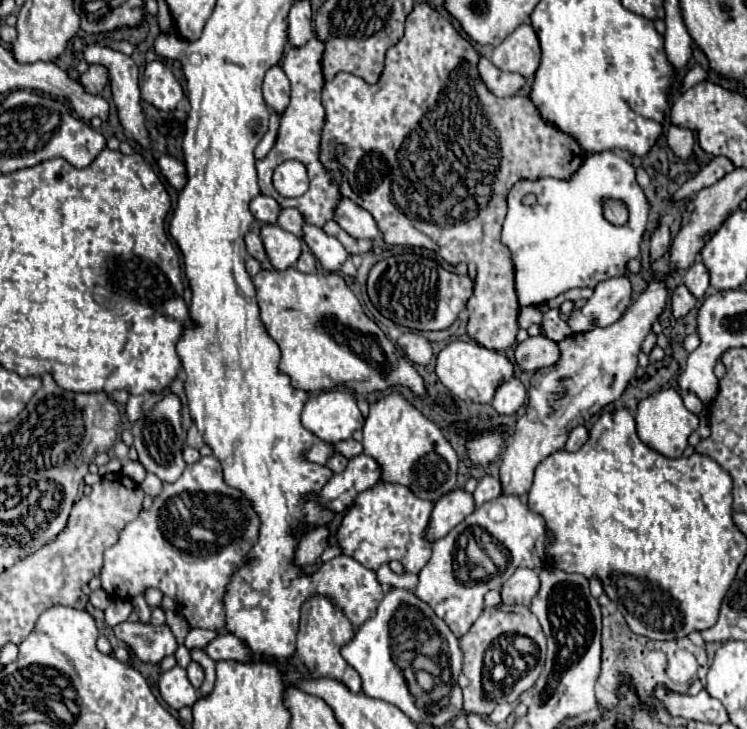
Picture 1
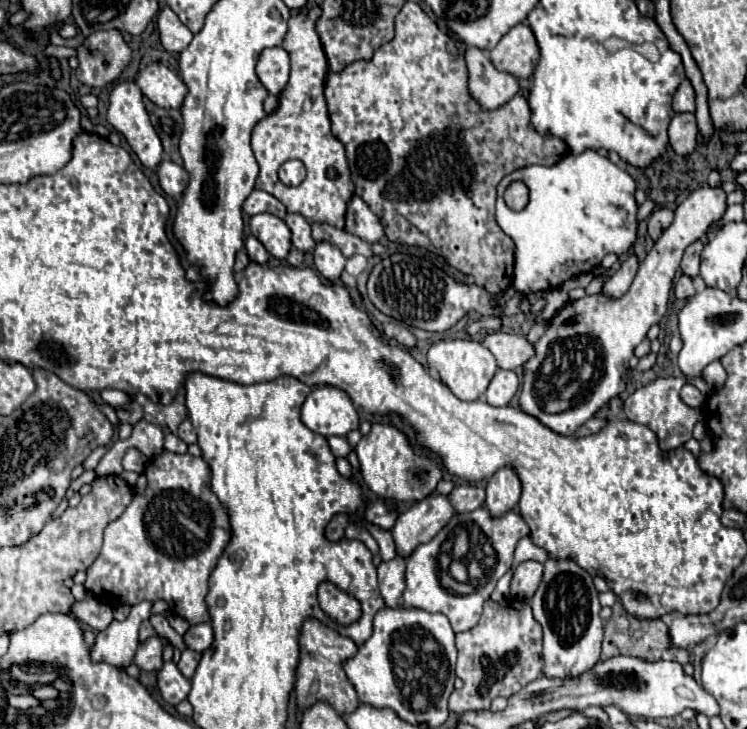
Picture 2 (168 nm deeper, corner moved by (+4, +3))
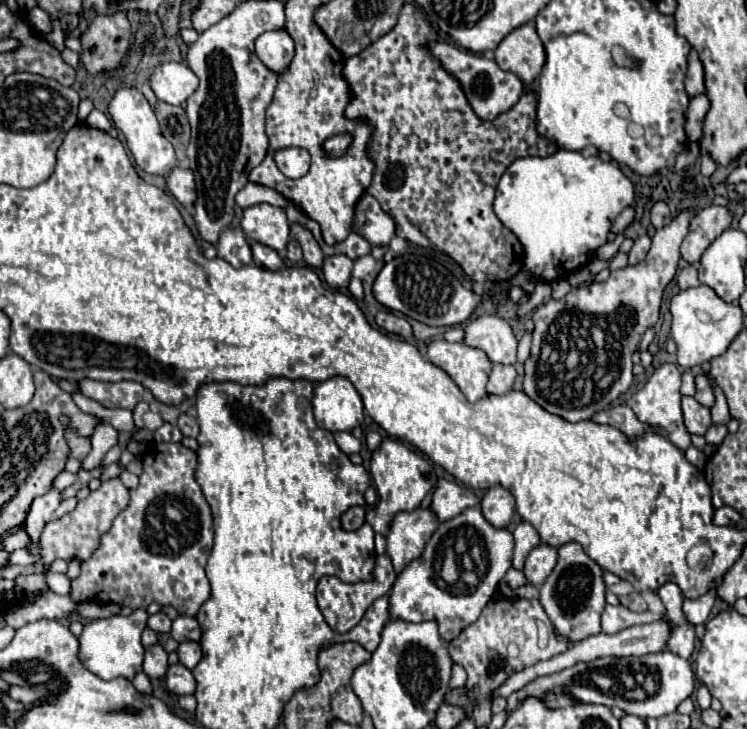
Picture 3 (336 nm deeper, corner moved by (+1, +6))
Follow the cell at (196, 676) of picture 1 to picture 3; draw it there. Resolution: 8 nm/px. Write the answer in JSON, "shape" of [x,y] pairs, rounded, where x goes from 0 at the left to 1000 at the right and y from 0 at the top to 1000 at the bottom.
{"shape":[[[242,881],[240,889],[237,889],[237,897],[240,897],[240,908],[245,914],[250,914],[253,919],[264,914],[264,908],[269,905],[272,894],[269,894],[269,886],[264,881]]]}

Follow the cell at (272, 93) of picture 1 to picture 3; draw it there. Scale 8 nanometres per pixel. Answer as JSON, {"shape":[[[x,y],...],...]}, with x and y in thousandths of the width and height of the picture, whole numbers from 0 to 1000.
{"shape":[[[360,41],[349,47],[341,58],[341,71],[347,82],[371,102],[376,102],[387,91],[395,74],[392,55],[382,41]]]}

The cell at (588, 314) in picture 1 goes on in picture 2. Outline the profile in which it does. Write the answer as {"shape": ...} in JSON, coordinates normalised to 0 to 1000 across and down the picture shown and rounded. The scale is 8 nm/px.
{"shape":[[[843,350],[843,353],[833,361],[833,366],[830,366],[814,385],[809,385],[809,391],[806,391],[806,405],[817,407],[817,410],[833,407],[833,405],[843,396],[846,385],[849,385],[849,380],[851,380],[851,372],[854,372],[854,355],[851,355],[851,350]]]}

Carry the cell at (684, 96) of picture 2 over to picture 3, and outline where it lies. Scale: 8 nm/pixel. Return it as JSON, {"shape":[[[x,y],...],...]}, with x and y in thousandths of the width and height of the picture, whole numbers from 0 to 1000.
{"shape":[[[925,69],[925,71],[922,71],[922,99],[920,99],[917,121],[920,121],[920,129],[922,129],[925,134],[944,126],[941,88],[938,88],[938,82],[936,82],[936,77],[933,77],[933,69]]]}

